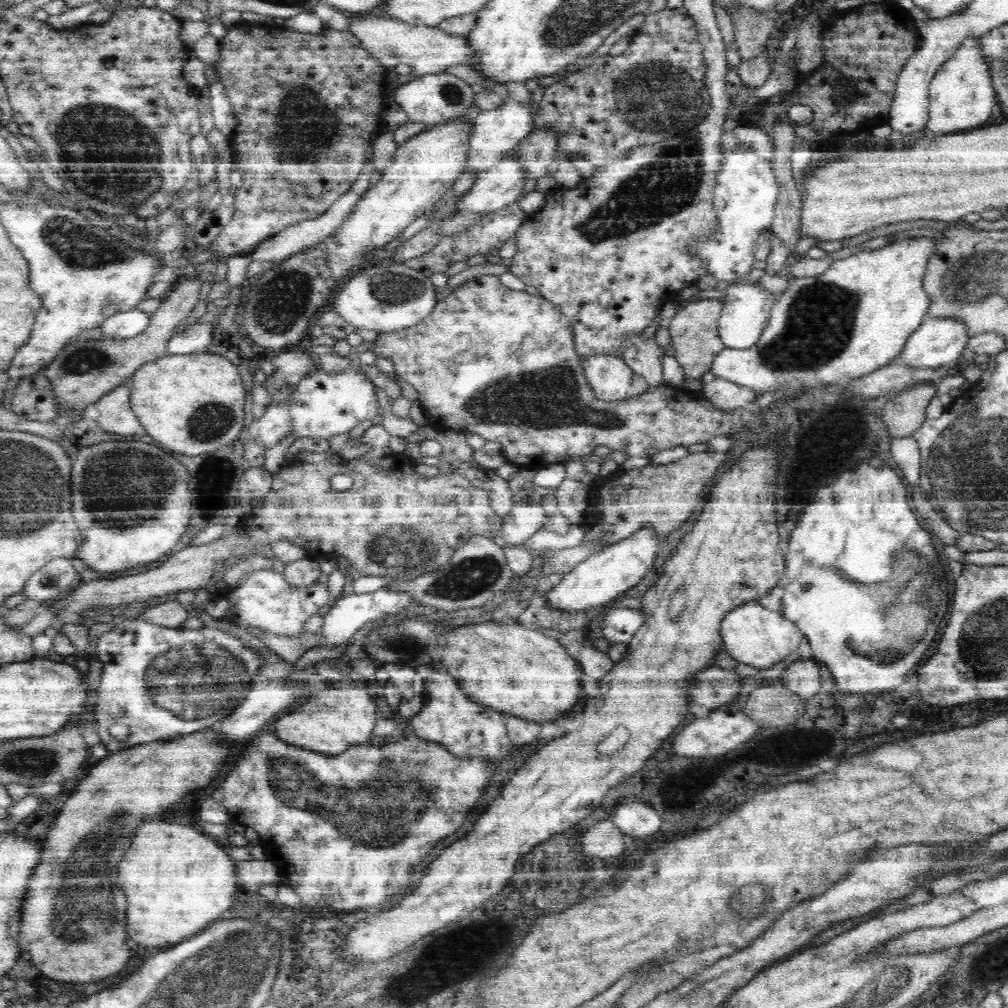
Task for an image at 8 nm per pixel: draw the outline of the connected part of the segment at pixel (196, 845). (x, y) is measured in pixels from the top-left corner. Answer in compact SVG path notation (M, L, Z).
M150 822L138 830L134 842L124 853L118 864L118 886L124 890L128 902L128 936L144 946L167 946L183 942L208 928L206 924L218 920L226 910L232 908L232 901L238 884L236 865L228 850L209 836L194 830L192 824L168 824Z

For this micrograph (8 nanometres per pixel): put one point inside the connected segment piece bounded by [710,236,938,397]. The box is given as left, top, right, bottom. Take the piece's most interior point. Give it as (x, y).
(855, 318)

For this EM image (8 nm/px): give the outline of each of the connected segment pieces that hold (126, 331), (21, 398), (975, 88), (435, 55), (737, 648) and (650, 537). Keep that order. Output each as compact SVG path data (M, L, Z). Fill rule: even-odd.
M138 309L118 312L104 320L104 324L100 324L100 328L104 338L130 338L148 328L150 316L150 313Z
M44 370L23 376L14 392L10 410L28 420L48 422L57 417L53 392Z
M972 37L966 40L965 45L958 53L952 54L950 61L946 62L929 82L928 90L928 120L926 132L930 136L952 137L956 132L968 132L988 122L996 106L996 93L993 92L989 78L988 65L980 54L979 38Z
M366 16L360 20L350 20L347 32L359 38L363 48L368 50L388 70L398 64L410 65L412 76L420 77L424 74L446 73L448 68L462 66L470 58L470 49L466 38L453 36L443 32L438 27L424 27L407 24L402 20L375 18Z
M757 601L734 608L721 622L722 648L738 660L741 669L761 670L784 660L804 640L800 627L782 613L770 611Z
M644 529L627 540L615 542L614 545L607 546L606 549L596 550L584 562L580 562L574 570L565 573L564 578L556 588L551 588L550 592L548 592L548 602L554 608L562 610L562 612L580 612L580 610L586 610L586 608L592 608L592 606L598 608L616 600L626 590L634 588L652 570L652 564L654 564L658 552L660 552L658 548L660 548L661 540L663 539L654 537L654 531Z

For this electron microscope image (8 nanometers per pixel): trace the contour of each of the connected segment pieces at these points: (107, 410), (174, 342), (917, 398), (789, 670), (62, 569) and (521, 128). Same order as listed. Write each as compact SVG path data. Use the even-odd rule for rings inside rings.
M120 385L95 402L98 409L97 428L101 432L132 436L145 434L144 427L130 408L130 385Z
M195 323L177 335L168 339L167 352L173 354L203 353L212 342L214 323Z
M938 381L927 382L891 396L881 418L893 439L911 436L922 426L927 419L926 406L936 396L937 386Z
M801 659L794 661L781 673L778 679L788 690L797 694L800 698L808 699L818 694L822 688L822 673L828 673L824 666L816 666L813 659Z
M57 556L48 560L44 566L34 571L25 579L24 586L21 587L22 593L28 600L60 600L60 596L66 596L68 590L74 582L78 572L72 567L73 557ZM77 573L77 574L76 574Z
M509 94L500 107L481 111L476 122L473 123L473 130L468 138L463 171L471 172L473 170L477 174L484 173L502 161L508 151L515 150L519 143L531 134L532 126L534 126L532 106L534 106L534 100L531 98L527 103L520 103L520 101L512 99Z

